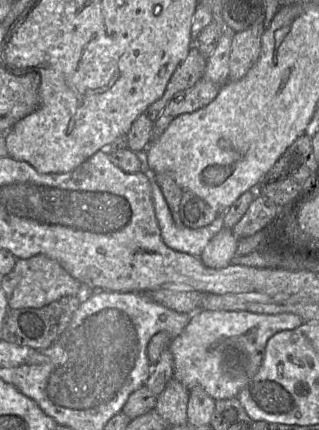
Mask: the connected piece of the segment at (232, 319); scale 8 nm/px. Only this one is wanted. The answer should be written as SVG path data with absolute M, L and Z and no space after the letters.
M198 310L192 314L184 330L168 344L173 357L173 377L187 390L200 386L215 400L237 397L258 372L268 340L278 332L293 330L303 324L303 319L293 313L258 314L249 311Z

